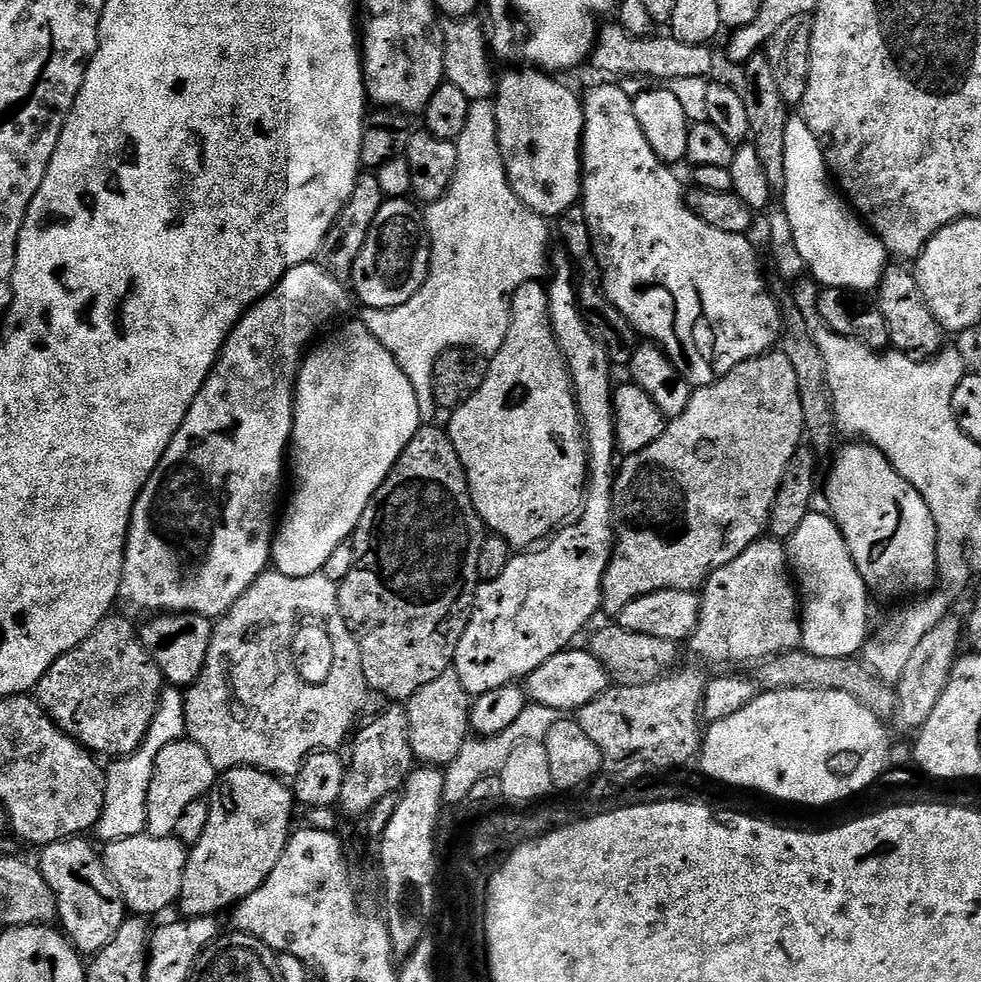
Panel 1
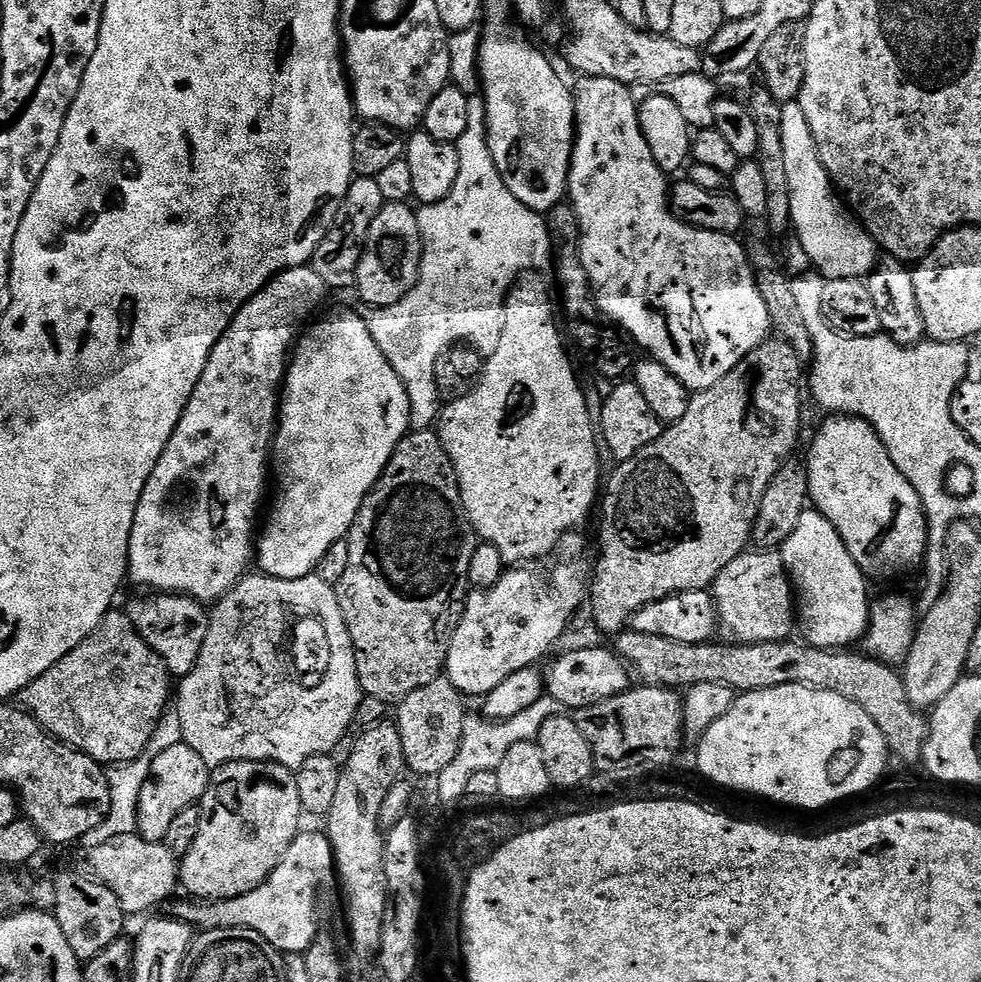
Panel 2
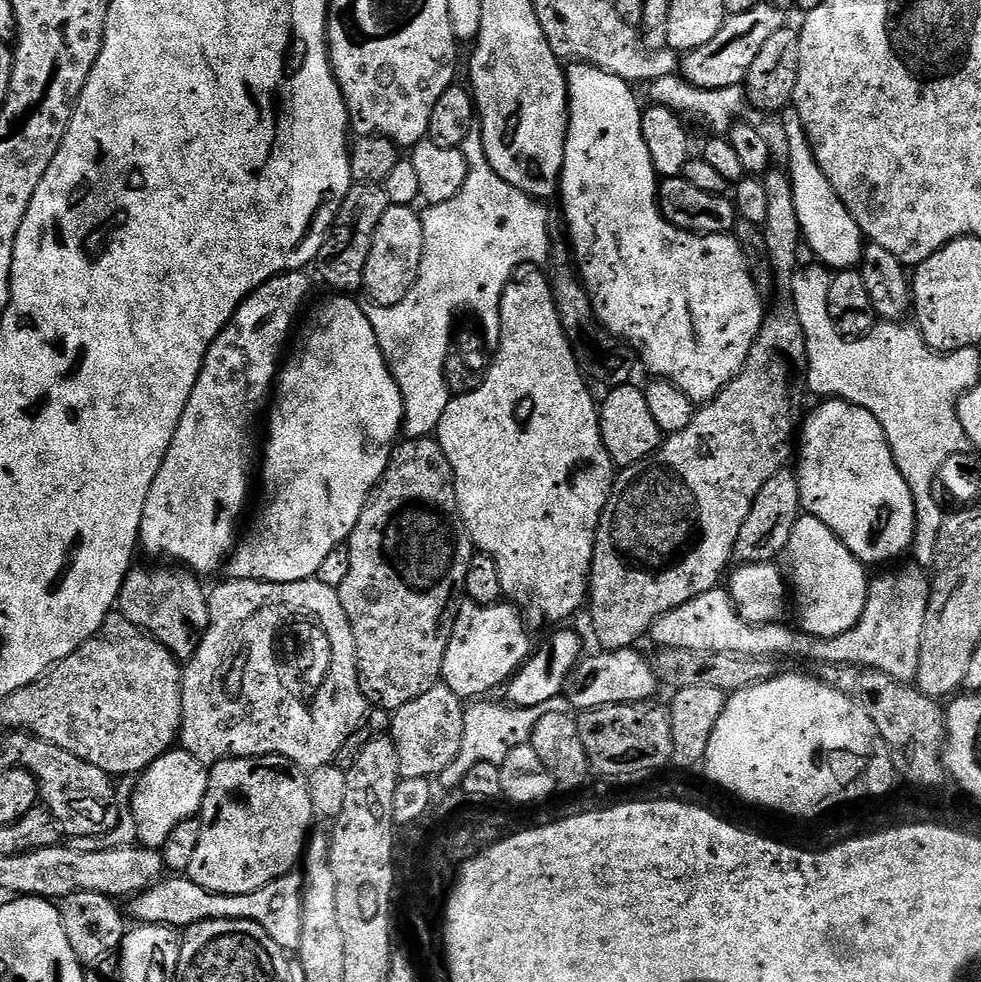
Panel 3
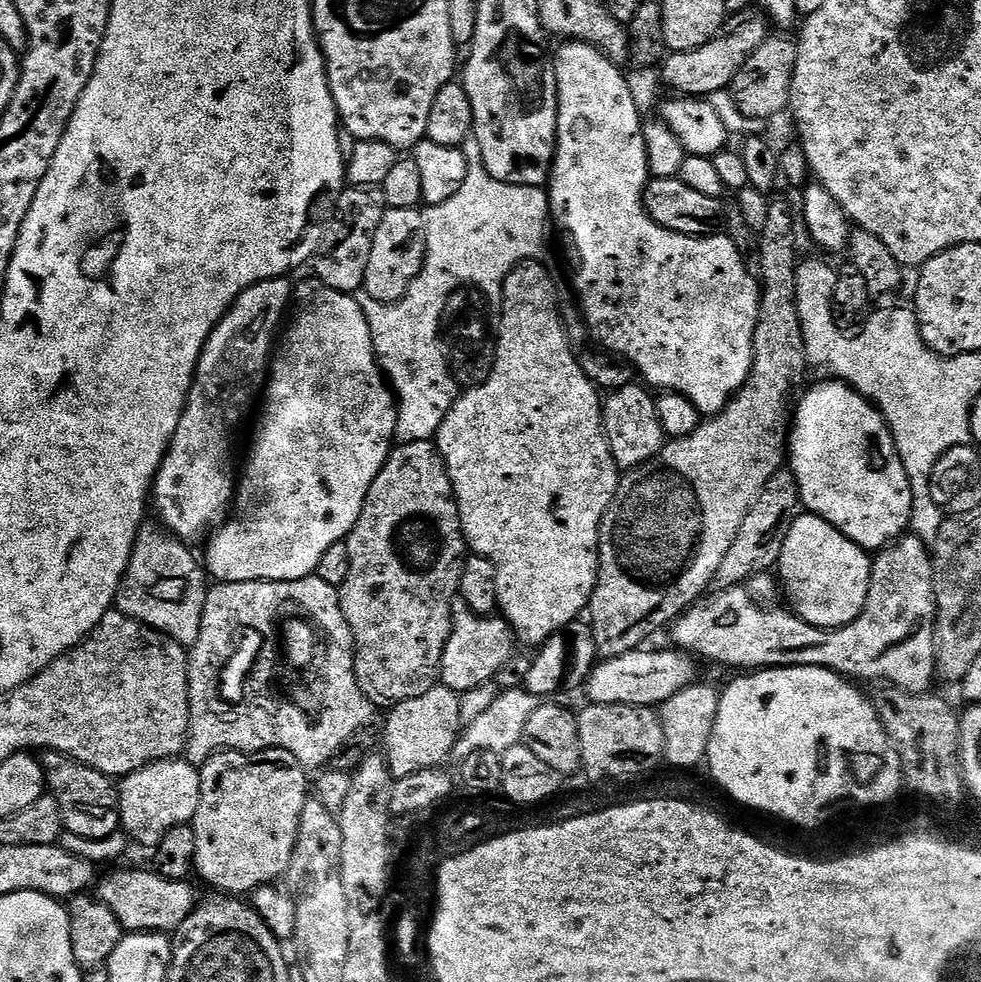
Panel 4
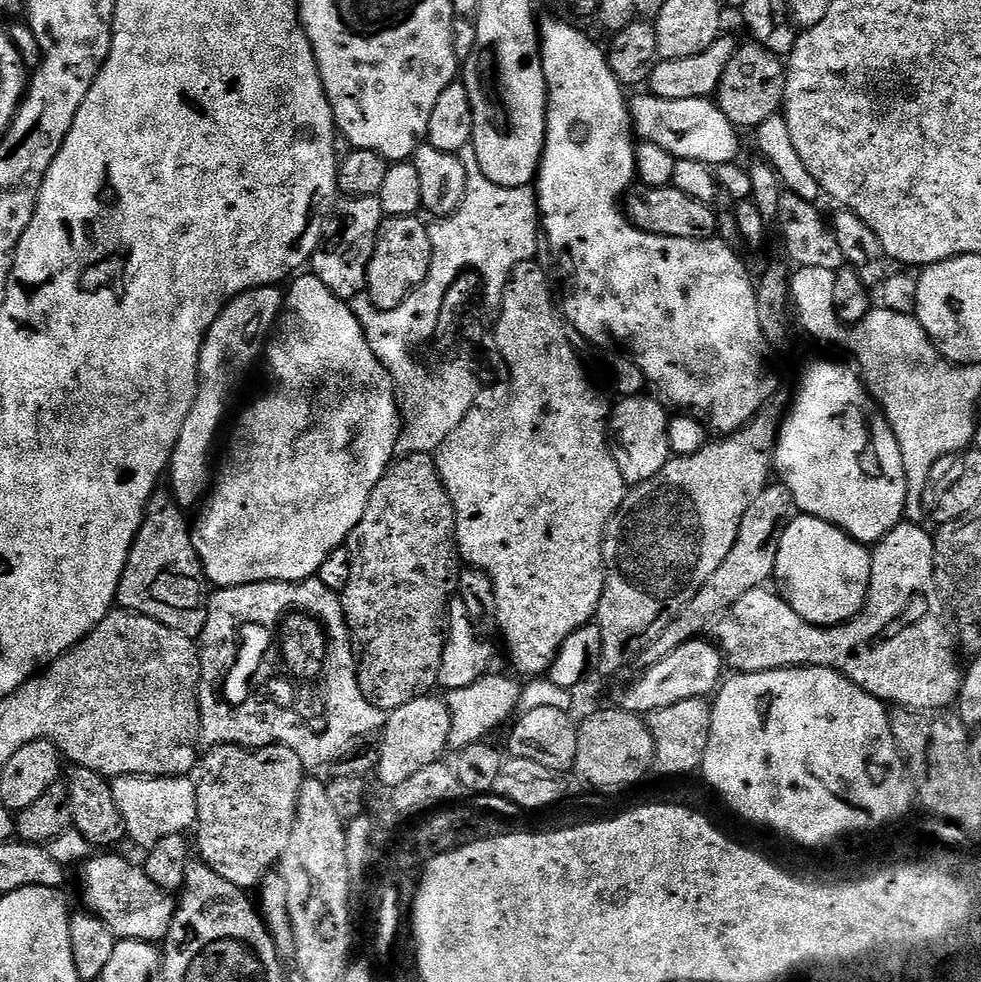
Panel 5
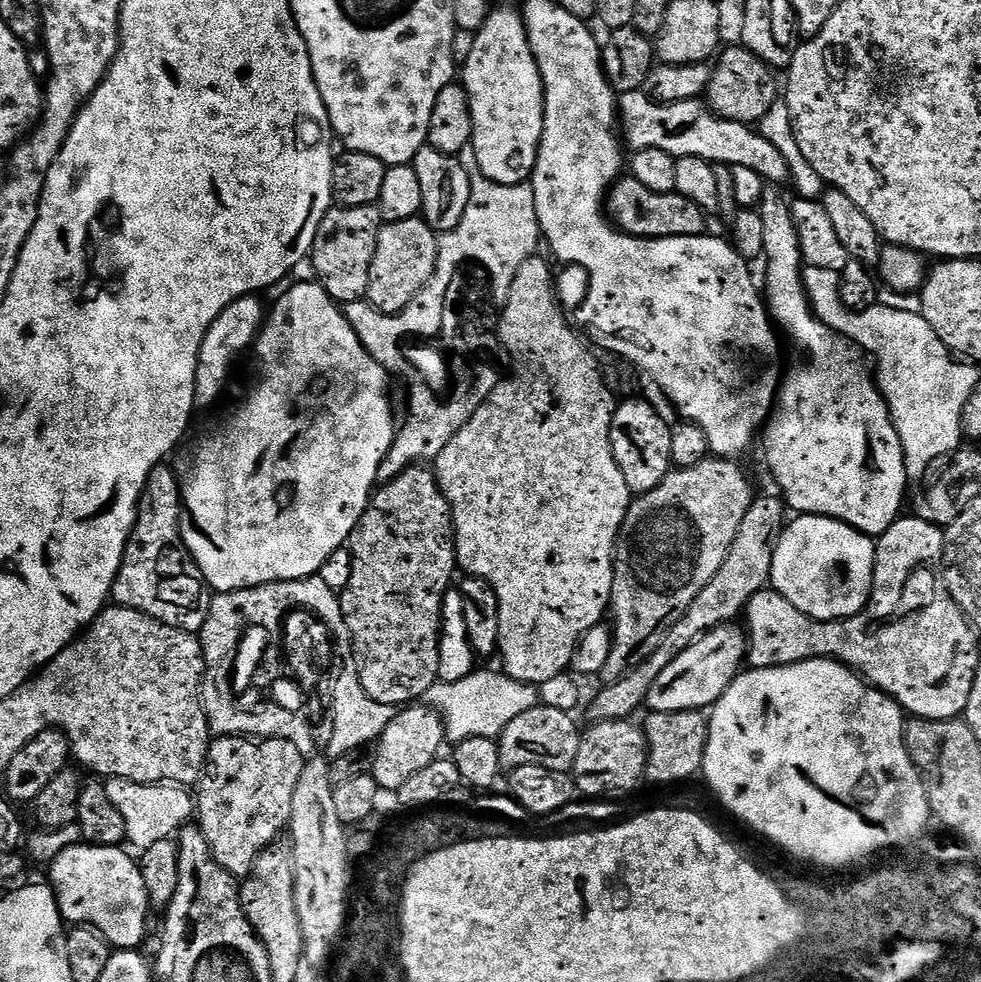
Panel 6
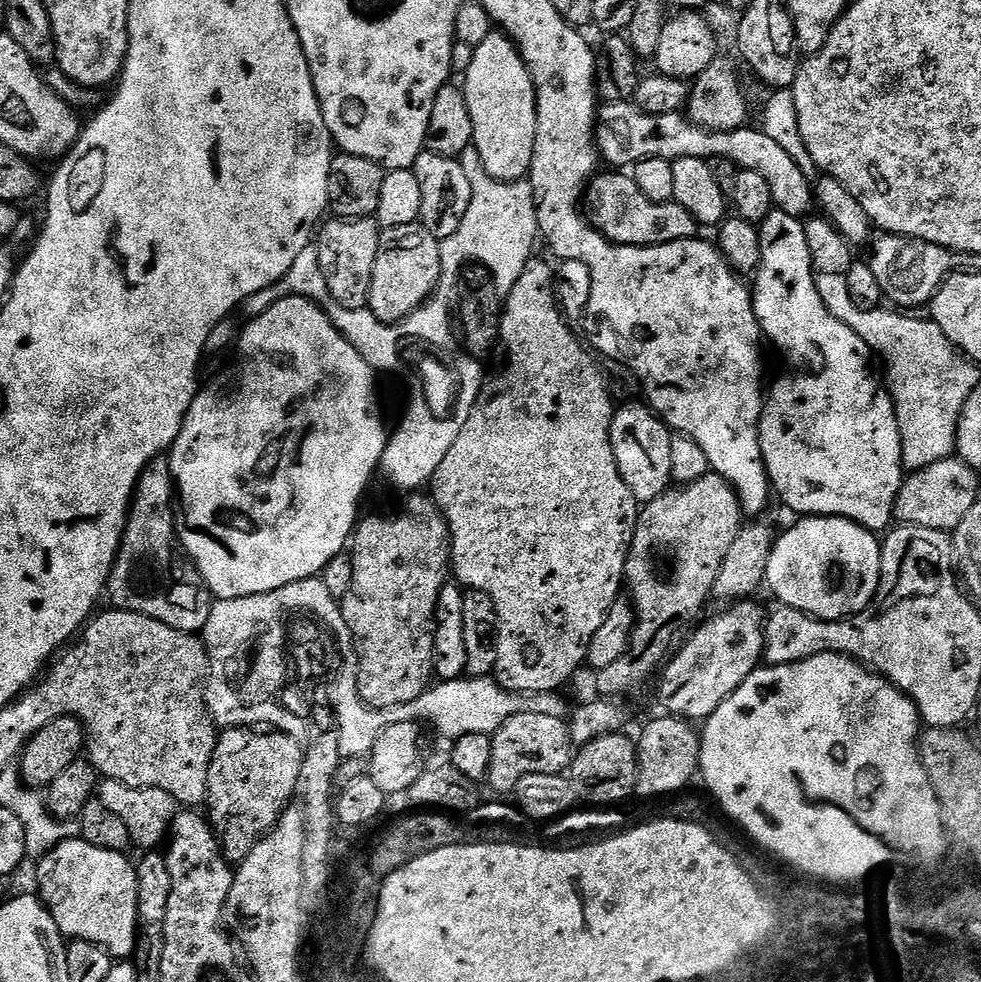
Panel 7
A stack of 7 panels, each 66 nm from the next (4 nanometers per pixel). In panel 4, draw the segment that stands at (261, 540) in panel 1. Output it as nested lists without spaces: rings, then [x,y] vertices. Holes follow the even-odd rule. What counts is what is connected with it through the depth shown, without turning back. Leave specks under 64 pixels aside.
[[[279,276],[250,286],[232,303],[232,309],[221,318],[208,341],[204,343],[200,360],[196,364],[196,377],[192,380],[188,401],[178,422],[178,430],[174,430],[172,443],[168,445],[168,452],[156,472],[154,481],[154,504],[156,500],[156,512],[161,520],[159,523],[189,545],[196,546],[200,539],[203,541],[230,515],[238,487],[238,468],[232,465],[236,431],[239,430],[244,415],[251,410],[255,400],[257,403],[265,387],[270,361],[274,356],[274,341],[285,323],[284,311],[287,308],[289,311],[294,300],[294,284],[290,281],[291,279]]]

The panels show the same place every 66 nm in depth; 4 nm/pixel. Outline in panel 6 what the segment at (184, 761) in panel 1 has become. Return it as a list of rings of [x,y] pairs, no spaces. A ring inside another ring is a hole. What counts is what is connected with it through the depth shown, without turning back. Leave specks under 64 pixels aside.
[[[111,778],[104,784],[106,795],[114,802],[126,822],[127,843],[137,850],[171,840],[194,816],[194,796],[187,787],[175,784],[135,784],[122,778]]]

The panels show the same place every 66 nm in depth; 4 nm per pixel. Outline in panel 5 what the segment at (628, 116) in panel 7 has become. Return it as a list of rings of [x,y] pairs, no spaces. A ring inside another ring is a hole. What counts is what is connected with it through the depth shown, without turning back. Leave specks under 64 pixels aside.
[[[651,94],[631,97],[630,111],[635,135],[641,141],[657,144],[675,156],[677,160],[697,160],[709,166],[731,164],[740,152],[740,136],[736,125],[722,114],[722,110],[712,98],[658,98]]]

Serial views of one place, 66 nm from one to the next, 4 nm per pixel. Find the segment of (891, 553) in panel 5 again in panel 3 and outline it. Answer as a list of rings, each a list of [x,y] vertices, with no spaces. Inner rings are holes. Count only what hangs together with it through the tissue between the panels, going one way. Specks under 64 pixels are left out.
[[[915,562],[901,563],[897,572],[888,572],[871,581],[868,585],[866,606],[862,610],[862,618],[846,634],[838,634],[834,638],[818,638],[809,632],[787,628],[784,622],[775,624],[751,624],[740,617],[736,603],[728,595],[727,587],[717,586],[706,594],[698,594],[690,602],[682,602],[674,610],[662,614],[652,624],[650,640],[660,648],[677,648],[678,650],[694,650],[695,652],[725,652],[726,654],[746,654],[747,656],[801,656],[804,660],[820,660],[825,664],[852,664],[855,668],[873,668],[886,673],[901,682],[912,682],[916,679],[918,662],[920,661],[920,647],[922,646],[922,630],[926,626],[926,610],[930,595],[930,580],[925,569]]]

